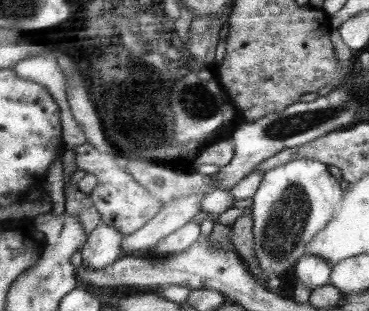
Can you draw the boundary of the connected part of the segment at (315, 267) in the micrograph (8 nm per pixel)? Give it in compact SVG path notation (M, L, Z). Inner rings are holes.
M302 254L294 265L294 275L297 284L303 283L310 291L329 281L331 265L321 257L312 254Z

